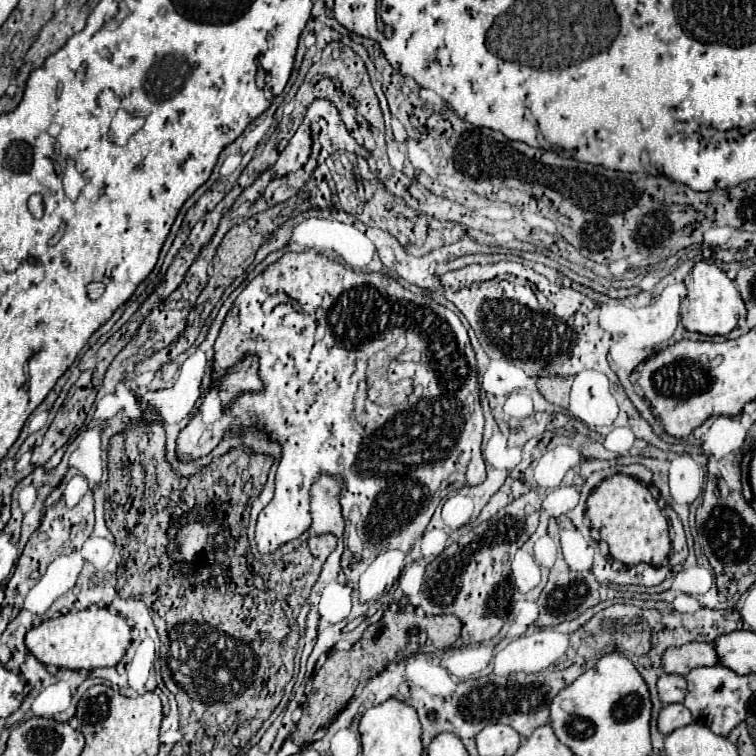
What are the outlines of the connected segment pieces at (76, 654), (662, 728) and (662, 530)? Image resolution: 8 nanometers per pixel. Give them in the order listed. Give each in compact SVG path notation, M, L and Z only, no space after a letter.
M91 606L77 614L63 614L41 622L25 636L25 646L39 658L41 664L69 668L69 670L93 670L101 666L115 666L131 644L131 628L119 614L111 614L107 608Z
M667 704L663 706L663 710L659 712L659 718L657 718L657 728L663 736L671 734L673 730L681 728L681 726L687 726L691 724L693 718L691 718L691 712L683 706L683 704Z
M627 474L605 478L591 492L591 496L587 498L587 516L591 520L591 528L597 528L601 540L609 544L611 558L623 564L661 564L671 550L669 522L657 506L657 500L651 496L647 484L641 484Z

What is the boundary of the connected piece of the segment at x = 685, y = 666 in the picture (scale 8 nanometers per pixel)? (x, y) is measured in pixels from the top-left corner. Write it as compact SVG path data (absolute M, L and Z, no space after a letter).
M689 642L683 646L667 648L661 658L661 666L667 674L687 674L691 668L715 666L717 654L707 642Z

